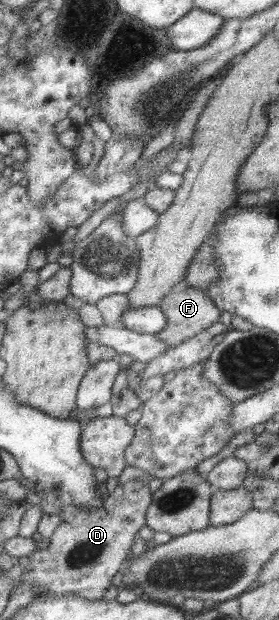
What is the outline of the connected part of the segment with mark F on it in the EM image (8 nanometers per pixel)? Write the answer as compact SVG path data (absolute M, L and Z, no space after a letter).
M188 285L169 292L160 307L167 315L168 323L154 336L173 348L197 337L219 321L222 311L214 303L209 290Z

